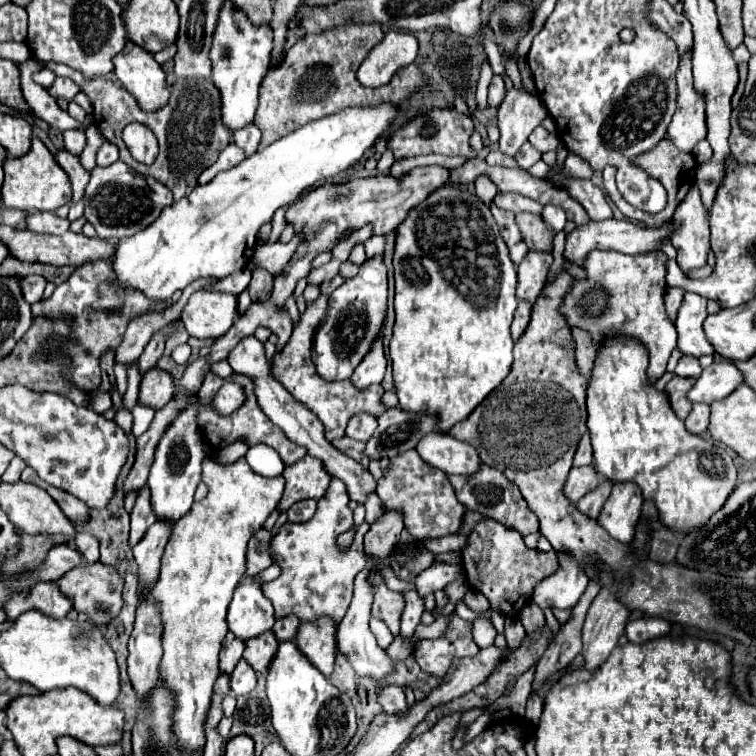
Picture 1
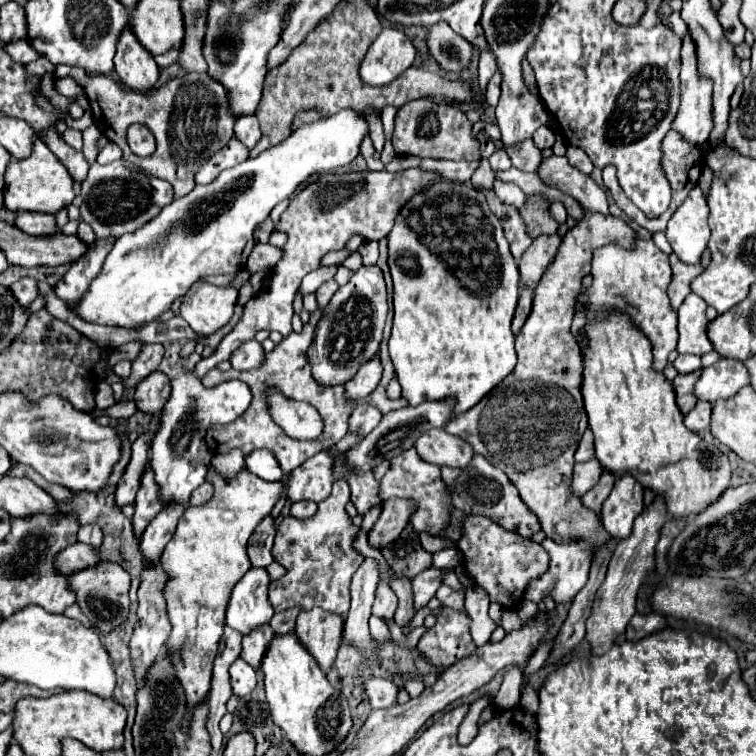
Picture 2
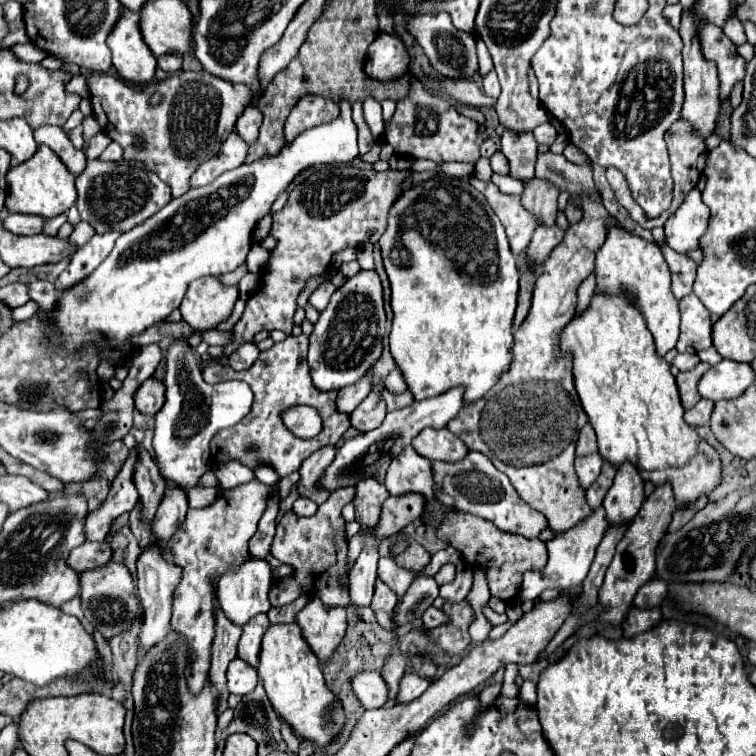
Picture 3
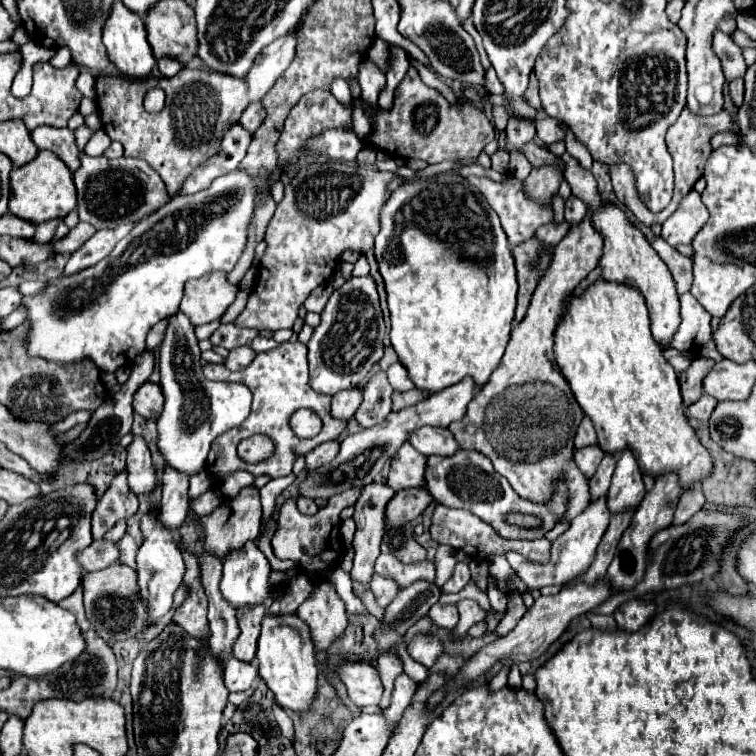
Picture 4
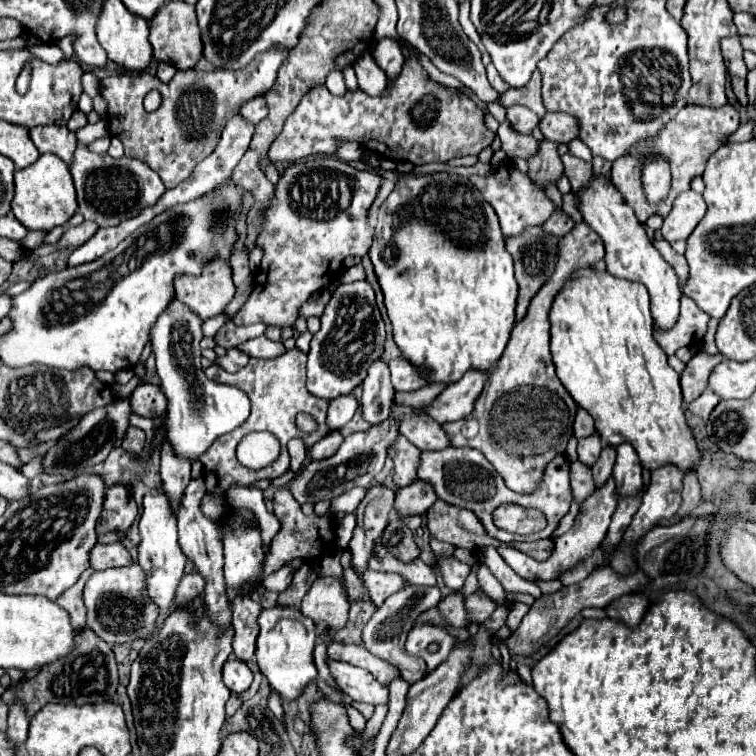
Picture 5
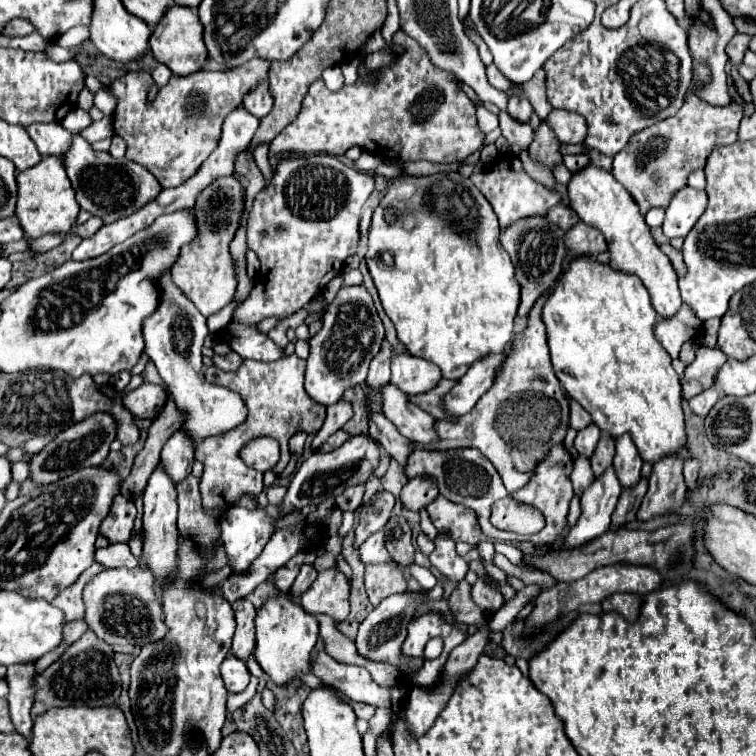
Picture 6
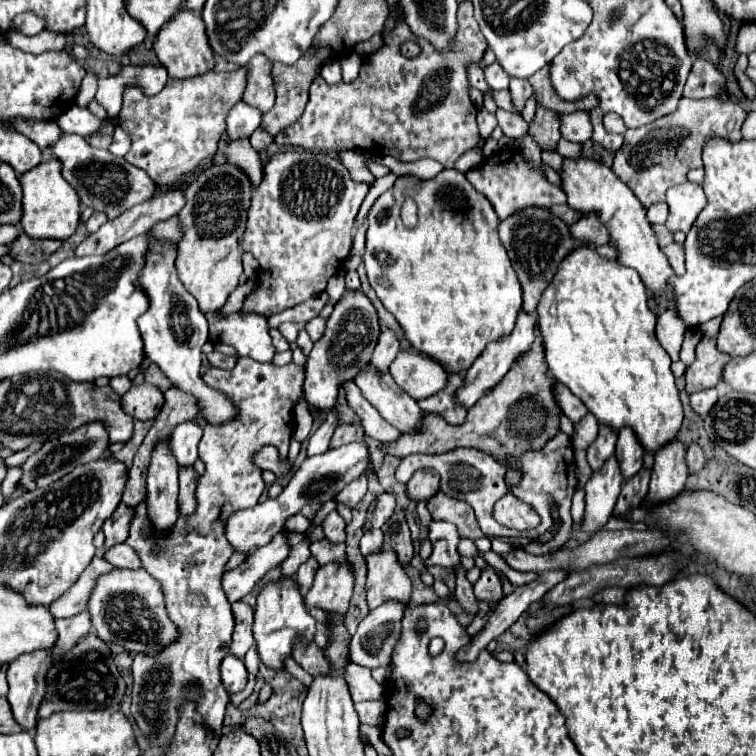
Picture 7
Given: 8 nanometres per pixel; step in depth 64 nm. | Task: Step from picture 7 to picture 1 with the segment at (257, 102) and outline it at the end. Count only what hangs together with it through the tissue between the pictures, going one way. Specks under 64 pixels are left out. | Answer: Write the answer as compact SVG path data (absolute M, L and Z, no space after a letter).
M246 124L246 128L240 128L238 132L234 132L234 142L244 148L246 156L252 156L260 144L260 130L256 128L256 124Z

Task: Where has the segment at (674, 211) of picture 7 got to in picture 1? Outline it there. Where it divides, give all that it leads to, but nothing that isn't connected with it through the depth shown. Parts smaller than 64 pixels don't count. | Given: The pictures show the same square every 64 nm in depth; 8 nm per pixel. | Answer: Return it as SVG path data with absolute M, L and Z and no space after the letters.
M696 186L690 188L688 196L674 212L670 244L676 248L676 262L684 272L706 264L706 256L710 252L708 212L700 200Z

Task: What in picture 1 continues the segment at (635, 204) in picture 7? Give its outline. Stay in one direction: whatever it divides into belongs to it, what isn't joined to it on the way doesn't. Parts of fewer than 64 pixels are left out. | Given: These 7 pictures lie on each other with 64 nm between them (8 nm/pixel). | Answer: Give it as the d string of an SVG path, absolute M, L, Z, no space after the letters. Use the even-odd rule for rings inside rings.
M592 250L584 262L588 280L574 284L574 288L570 290L570 294L564 300L566 306L562 308L564 316L570 320L568 322L570 328L574 328L574 326L586 328L592 334L596 348L600 344L598 340L602 340L604 334L624 332L628 336L638 336L650 352L648 378L654 382L666 372L668 358L670 358L672 350L676 348L676 328L670 322L666 308L664 308L666 262L668 262L668 258L660 250L646 252L646 254L634 254L634 256L614 252L614 250ZM594 288L600 288L606 292L606 296L608 296L606 308L596 318L584 318L586 316L586 312L582 310L584 296Z

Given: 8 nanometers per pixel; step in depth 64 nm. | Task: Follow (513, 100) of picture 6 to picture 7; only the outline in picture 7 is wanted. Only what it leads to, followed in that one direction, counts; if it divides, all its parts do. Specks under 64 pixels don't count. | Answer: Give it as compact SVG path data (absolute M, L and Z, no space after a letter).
M510 80L510 92L512 92L512 100L518 112L522 112L526 100L532 96L532 86L526 80Z

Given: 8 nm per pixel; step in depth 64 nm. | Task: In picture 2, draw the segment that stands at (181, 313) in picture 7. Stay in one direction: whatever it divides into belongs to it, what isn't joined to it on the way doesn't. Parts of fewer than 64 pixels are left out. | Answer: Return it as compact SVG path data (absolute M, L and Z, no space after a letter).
M184 368L176 378L170 380L172 392L170 400L160 412L158 432L150 444L150 462L160 484L164 504L182 502L188 504L188 498L194 488L206 480L212 454L206 446L206 432L210 426L230 424L240 418L252 402L252 392L244 382L232 380L222 382L214 388L204 388L200 378L194 376L192 368Z

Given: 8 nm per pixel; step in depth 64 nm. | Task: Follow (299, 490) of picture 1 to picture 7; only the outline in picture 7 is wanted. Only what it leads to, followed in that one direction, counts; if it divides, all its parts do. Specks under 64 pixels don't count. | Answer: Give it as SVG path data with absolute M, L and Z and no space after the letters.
M340 424L332 436L330 448L338 448L342 444L350 444L356 440L364 440L364 430L358 424Z

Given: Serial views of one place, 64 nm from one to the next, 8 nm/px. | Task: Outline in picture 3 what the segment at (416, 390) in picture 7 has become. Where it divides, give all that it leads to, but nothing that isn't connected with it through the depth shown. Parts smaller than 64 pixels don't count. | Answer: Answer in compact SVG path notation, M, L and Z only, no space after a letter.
M394 368L390 374L388 374L388 378L386 378L386 388L390 390L390 392L394 392L394 394L400 394L400 392L406 392L408 388L406 388L406 382L402 380L402 372L398 370L398 368Z

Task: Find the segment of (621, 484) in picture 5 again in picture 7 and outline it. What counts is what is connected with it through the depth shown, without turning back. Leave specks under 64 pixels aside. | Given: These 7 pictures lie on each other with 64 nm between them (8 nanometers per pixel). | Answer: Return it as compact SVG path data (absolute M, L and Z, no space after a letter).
M620 428L618 444L616 444L616 458L620 462L624 478L632 478L642 468L642 456L644 456L644 448L642 448L642 444L638 444L634 430Z

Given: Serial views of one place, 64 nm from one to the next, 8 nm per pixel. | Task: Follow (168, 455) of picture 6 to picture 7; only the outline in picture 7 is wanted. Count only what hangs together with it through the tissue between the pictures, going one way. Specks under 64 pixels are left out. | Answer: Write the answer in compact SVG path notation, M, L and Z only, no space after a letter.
M186 420L186 424L178 424L172 432L170 448L180 466L190 466L198 458L198 442L202 438L202 428L196 420Z

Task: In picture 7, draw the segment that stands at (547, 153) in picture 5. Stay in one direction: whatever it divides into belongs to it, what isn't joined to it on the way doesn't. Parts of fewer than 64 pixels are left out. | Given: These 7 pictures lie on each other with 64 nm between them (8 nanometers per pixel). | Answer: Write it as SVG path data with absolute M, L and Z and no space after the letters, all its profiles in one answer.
M536 106L534 120L530 122L530 134L538 140L542 150L556 148L556 142L560 140L560 124L558 124L560 112Z

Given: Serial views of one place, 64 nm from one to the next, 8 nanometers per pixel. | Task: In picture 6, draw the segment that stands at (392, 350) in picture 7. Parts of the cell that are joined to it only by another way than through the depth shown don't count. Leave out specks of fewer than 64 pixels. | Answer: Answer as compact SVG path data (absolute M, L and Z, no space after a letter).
M384 340L380 352L370 362L370 370L368 370L368 378L366 378L366 382L370 384L372 390L378 390L382 384L390 382L390 358L392 358L392 346Z

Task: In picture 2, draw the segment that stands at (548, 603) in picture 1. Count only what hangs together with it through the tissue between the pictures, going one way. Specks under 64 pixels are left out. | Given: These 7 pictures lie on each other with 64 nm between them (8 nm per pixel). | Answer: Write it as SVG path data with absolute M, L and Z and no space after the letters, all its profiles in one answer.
M546 538L544 548L550 554L550 568L542 576L538 576L538 580L530 582L530 588L526 588L524 600L540 602L544 596L550 594L556 602L570 602L588 580L590 544L554 544L554 540Z

